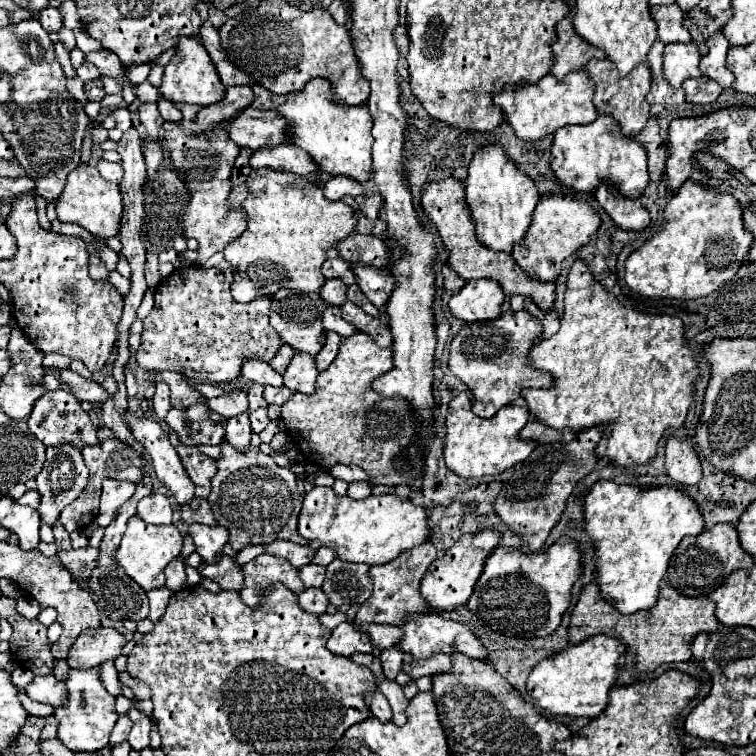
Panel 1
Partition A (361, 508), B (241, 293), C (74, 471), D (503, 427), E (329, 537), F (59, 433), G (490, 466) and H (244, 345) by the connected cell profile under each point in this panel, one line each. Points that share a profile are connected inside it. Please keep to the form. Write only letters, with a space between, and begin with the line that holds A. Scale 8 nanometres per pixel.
A E
B
C
D G
F
H

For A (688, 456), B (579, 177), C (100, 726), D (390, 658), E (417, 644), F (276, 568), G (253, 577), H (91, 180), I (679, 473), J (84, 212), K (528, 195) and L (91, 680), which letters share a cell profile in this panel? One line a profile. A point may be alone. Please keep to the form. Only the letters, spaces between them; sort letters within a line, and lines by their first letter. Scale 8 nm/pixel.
A I
B
C L
D
E
F G
H J
K

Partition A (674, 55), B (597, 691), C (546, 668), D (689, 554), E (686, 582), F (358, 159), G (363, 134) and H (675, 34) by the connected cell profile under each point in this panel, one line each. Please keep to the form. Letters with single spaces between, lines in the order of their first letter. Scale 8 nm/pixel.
A
B C
D E
F G
H

